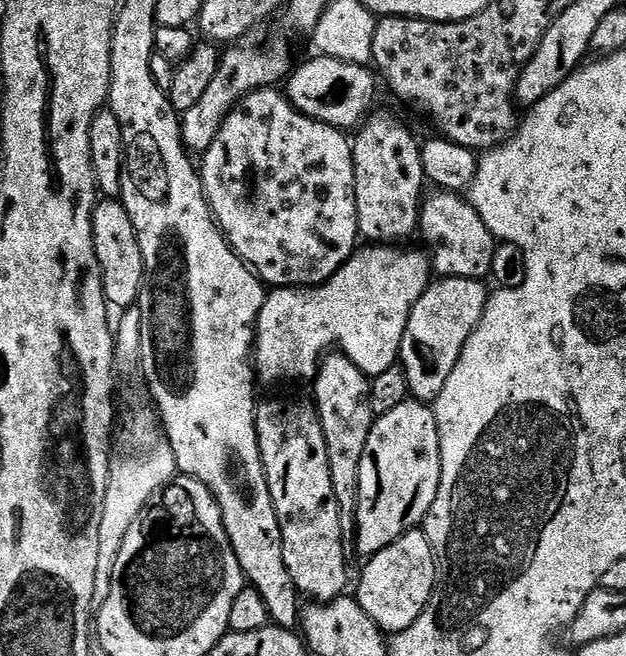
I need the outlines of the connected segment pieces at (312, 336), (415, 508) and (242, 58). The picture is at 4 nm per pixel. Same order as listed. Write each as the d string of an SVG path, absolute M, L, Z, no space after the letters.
M400 246L364 247L325 284L317 284L315 288L272 288L267 293L254 325L254 372L263 383L264 380L268 384L279 380L315 381L322 357L335 348L369 378L390 370L399 361L408 315L433 279L432 262L423 251L415 252L412 248L403 252Z
M415 398L394 406L390 414L375 417L370 438L366 438L366 450L362 450L362 462L358 470L356 491L356 548L364 558L378 554L394 543L405 532L423 525L440 485L440 439L436 429L436 413L427 403Z
M244 46L229 47L225 51L228 53L220 56L220 64L216 68L214 78L210 78L210 86L206 86L206 94L202 94L202 98L182 114L180 136L184 139L184 146L189 153L208 152L214 138L218 138L218 129L224 125L224 119L244 97L251 92L257 92L260 88L279 85L289 75L290 64L284 61L288 56L286 49L240 47Z

